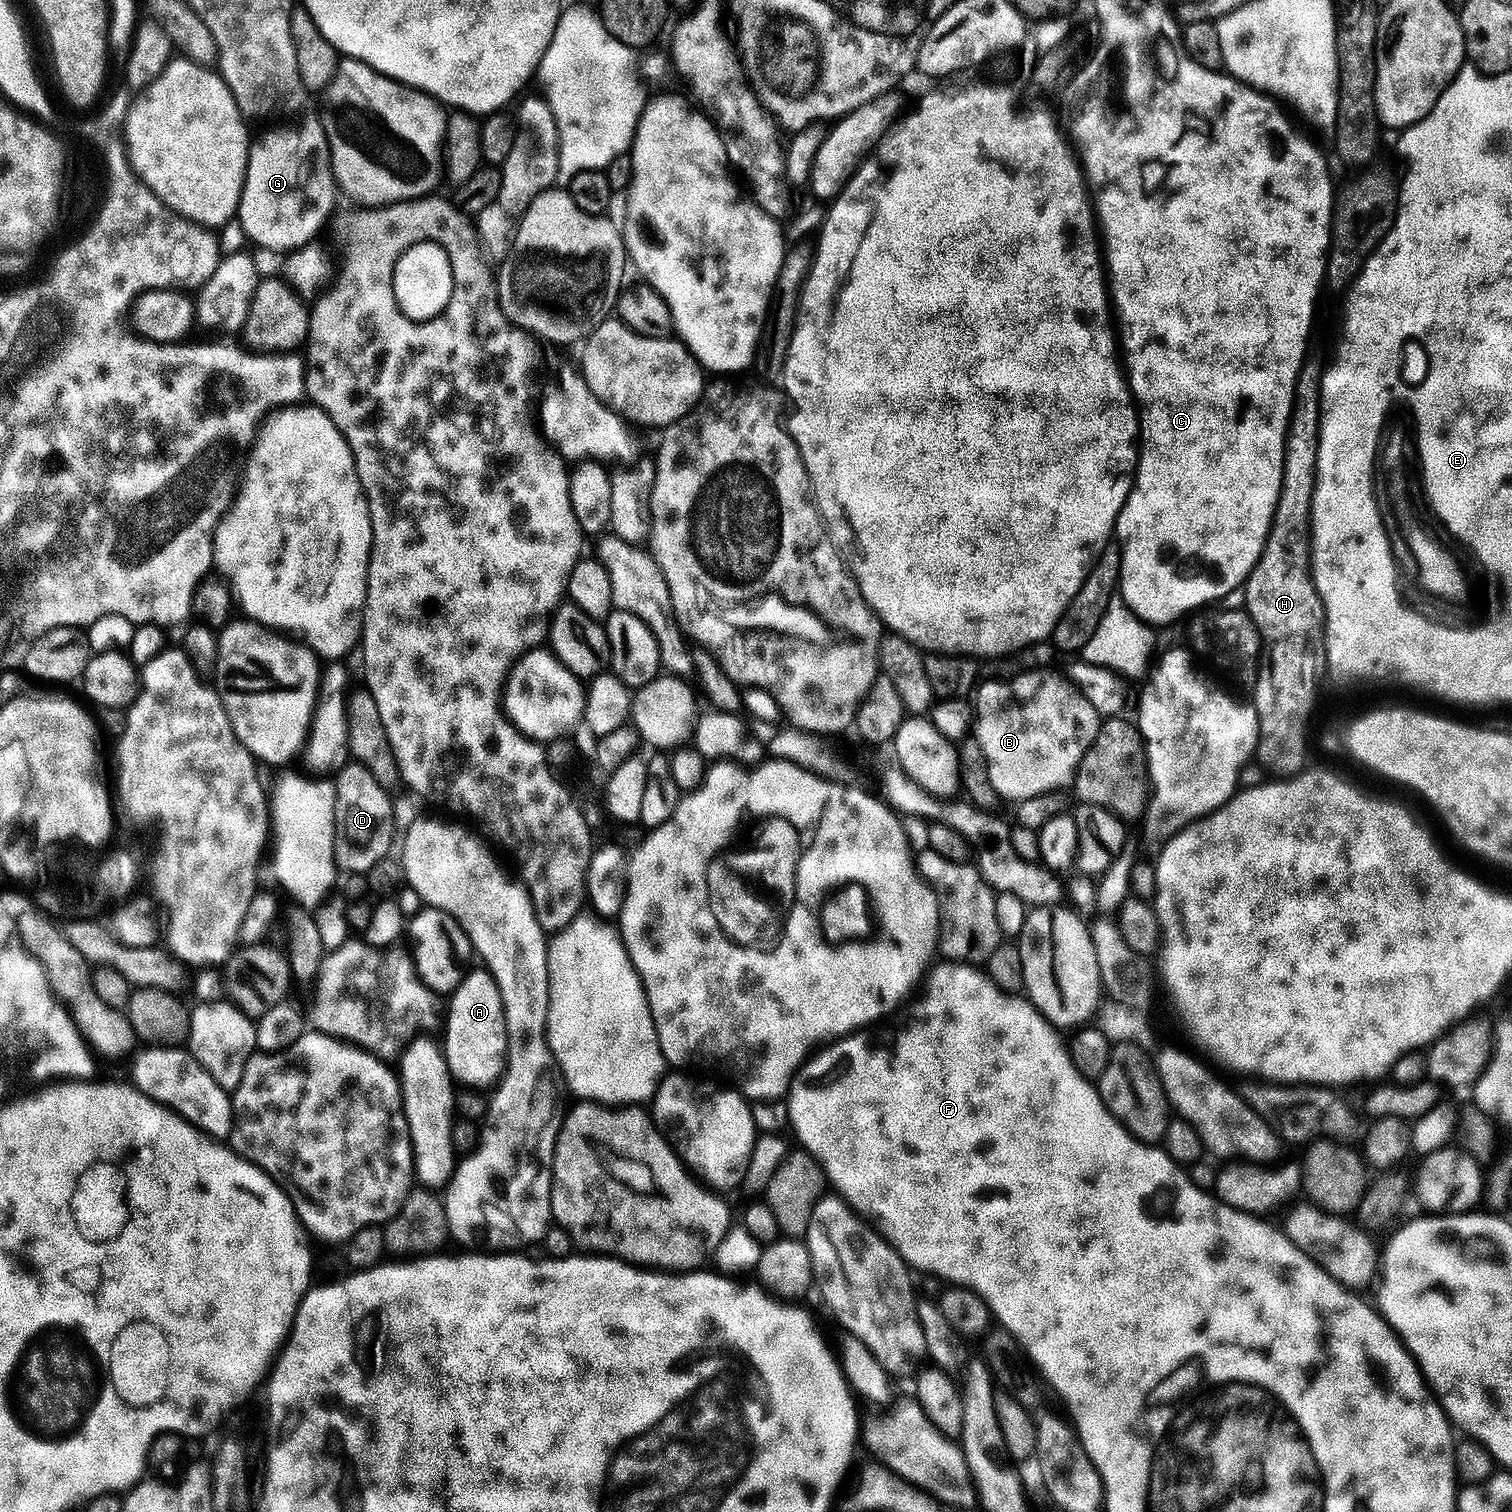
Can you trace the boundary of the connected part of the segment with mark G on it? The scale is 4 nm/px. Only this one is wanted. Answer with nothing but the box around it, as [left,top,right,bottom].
[238,119,338,254]

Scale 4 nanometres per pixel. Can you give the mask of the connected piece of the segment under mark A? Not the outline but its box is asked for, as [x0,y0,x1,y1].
[442,970,508,1090]

